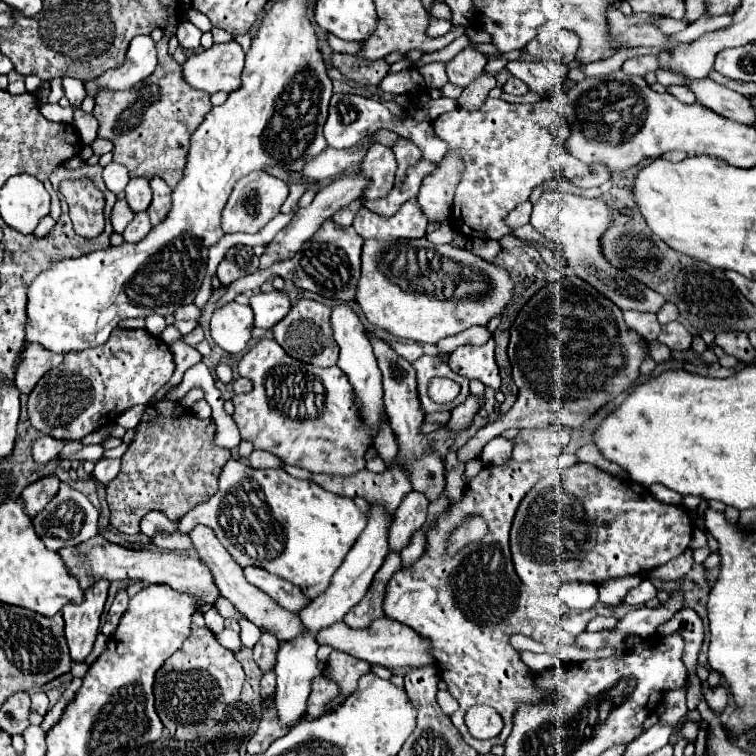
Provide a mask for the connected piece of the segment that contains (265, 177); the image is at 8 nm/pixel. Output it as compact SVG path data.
M251 171L243 179L239 179L233 187L233 193L223 209L221 227L225 233L257 233L261 231L281 209L283 201L289 195L289 185L265 171Z

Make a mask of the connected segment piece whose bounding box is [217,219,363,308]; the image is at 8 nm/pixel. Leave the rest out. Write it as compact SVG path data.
M327 219L319 231L303 245L303 249L299 249L295 253L293 259L285 261L285 263L275 263L273 267L258 270L253 274L246 275L228 287L224 295L217 302L217 307L233 301L239 294L246 290L253 290L261 287L261 285L274 276L283 277L291 283L295 283L301 289L319 293L327 299L339 299L339 301L353 301L355 295L355 287L357 287L357 279L359 279L359 255L361 255L361 245L363 239L361 235L357 235L357 231L351 229L343 229L339 227L333 219Z

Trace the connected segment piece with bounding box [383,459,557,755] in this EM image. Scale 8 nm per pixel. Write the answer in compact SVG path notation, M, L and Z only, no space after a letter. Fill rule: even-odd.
M511 459L499 467L483 467L483 471L473 479L473 485L465 491L463 499L455 507L445 507L443 513L435 517L427 531L425 553L391 577L383 601L387 617L409 625L433 643L433 655L437 659L441 679L447 683L447 691L461 705L461 709L451 715L451 721L463 739L481 755L489 753L493 745L505 743L511 733L511 715L521 703L541 701L549 695L557 697L535 689L529 669L519 659L519 651L515 651L507 639L511 633L523 633L545 643L553 631L547 629L535 609L529 607L529 595L513 569L509 553L513 515L519 501L537 483L537 479L539 473L531 463L517 463ZM471 513L479 513L487 519L489 533L481 543L471 543L459 551L457 557L447 557L445 533L451 527L457 527ZM473 705L489 705L497 709L505 723L497 737L489 741L471 737L463 723L463 715Z

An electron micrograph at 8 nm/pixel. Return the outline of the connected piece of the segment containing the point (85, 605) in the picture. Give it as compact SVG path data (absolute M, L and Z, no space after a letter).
M99 579L89 589L83 591L81 603L69 603L63 607L65 617L65 637L71 649L73 661L85 661L91 653L97 631L99 631L99 617L103 613L103 605L107 599L109 581Z

